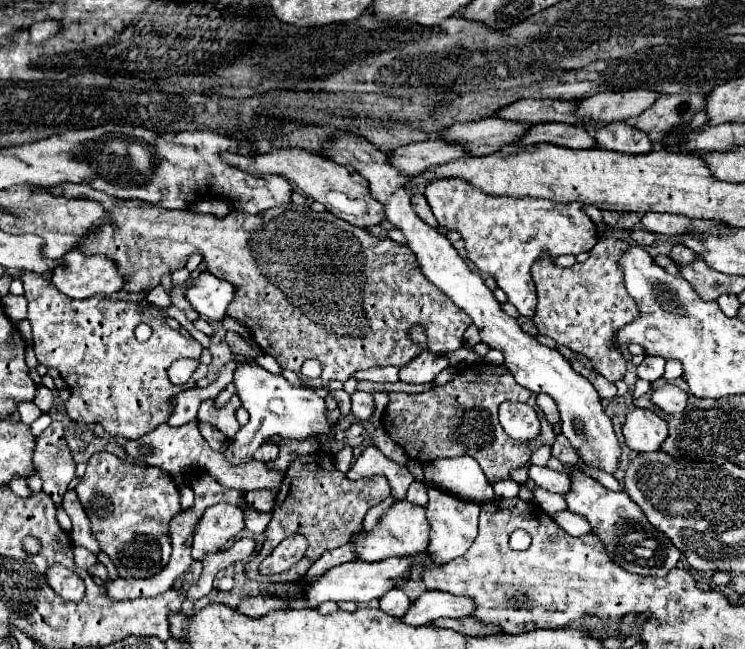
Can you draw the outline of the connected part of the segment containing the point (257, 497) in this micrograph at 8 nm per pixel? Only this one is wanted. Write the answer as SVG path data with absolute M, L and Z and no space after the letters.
M254 490L254 492L248 492L246 494L246 502L260 510L260 512L270 512L272 506L274 506L274 492L270 490Z

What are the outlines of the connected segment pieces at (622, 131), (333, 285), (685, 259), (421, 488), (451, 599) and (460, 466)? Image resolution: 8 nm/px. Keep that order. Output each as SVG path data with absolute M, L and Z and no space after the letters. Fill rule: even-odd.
M614 122L610 126L596 130L594 140L600 148L624 154L646 154L652 150L650 138L628 122Z
M70 182L42 190L64 194L64 198L86 198L102 204L108 222L96 230L92 228L76 250L86 256L102 254L114 260L118 272L126 278L126 284L122 286L122 292L126 294L150 292L160 286L162 276L184 268L186 260L194 252L200 252L208 272L238 288L238 298L230 304L228 316L248 326L254 342L264 354L274 356L282 368L296 372L298 378L312 388L322 388L332 380L344 382L358 370L404 366L420 354L420 346L406 336L412 324L422 324L426 328L428 348L434 354L446 354L460 348L462 334L472 324L472 320L418 270L416 258L408 246L390 238L372 236L368 230L352 226L330 212L318 214L312 208L296 210L296 206L290 204L258 214L232 210L228 216L216 218L190 210L166 210L162 206L150 206L148 202L126 202L110 198L90 186L74 186ZM310 358L322 364L322 374L316 380L310 380L300 372L302 364Z
M674 246L672 252L670 252L670 258L680 264L680 266L686 266L686 264L692 264L694 260L698 260L698 254L690 248L684 248L684 246Z
M412 482L408 492L406 492L406 500L412 502L412 504L420 504L420 506L426 506L428 502L428 496L426 496L426 484L422 482Z
M424 590L400 618L408 626L430 624L436 618L462 618L472 614L474 602L468 598L458 598L440 590Z
M472 456L442 458L432 462L430 466L424 466L424 476L428 486L438 486L440 490L446 490L462 500L478 504L494 500L492 484Z

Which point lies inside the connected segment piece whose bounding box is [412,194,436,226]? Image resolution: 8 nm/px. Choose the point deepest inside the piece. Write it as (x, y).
(419, 203)

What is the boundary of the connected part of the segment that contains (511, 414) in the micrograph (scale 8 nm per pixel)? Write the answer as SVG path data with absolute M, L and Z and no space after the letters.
M502 402L500 424L504 432L518 442L532 442L540 436L538 412L522 402Z

